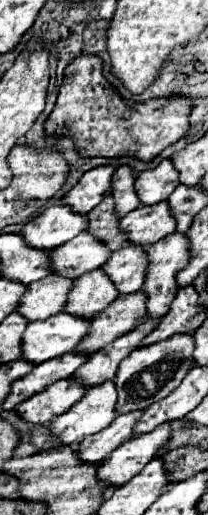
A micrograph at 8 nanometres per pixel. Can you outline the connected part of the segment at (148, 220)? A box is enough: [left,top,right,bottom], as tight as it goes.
[120,202,176,246]

